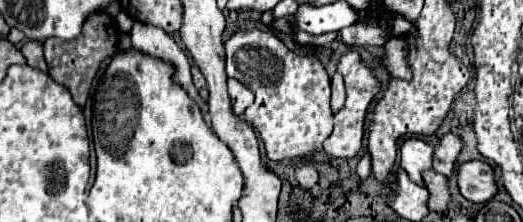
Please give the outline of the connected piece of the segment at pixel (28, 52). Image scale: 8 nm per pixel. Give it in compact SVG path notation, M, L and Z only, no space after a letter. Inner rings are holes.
M28 40L22 44L22 54L28 62L30 68L36 68L40 72L48 72L48 66L44 62L44 52L42 52L42 44L40 42L34 42L34 40Z

